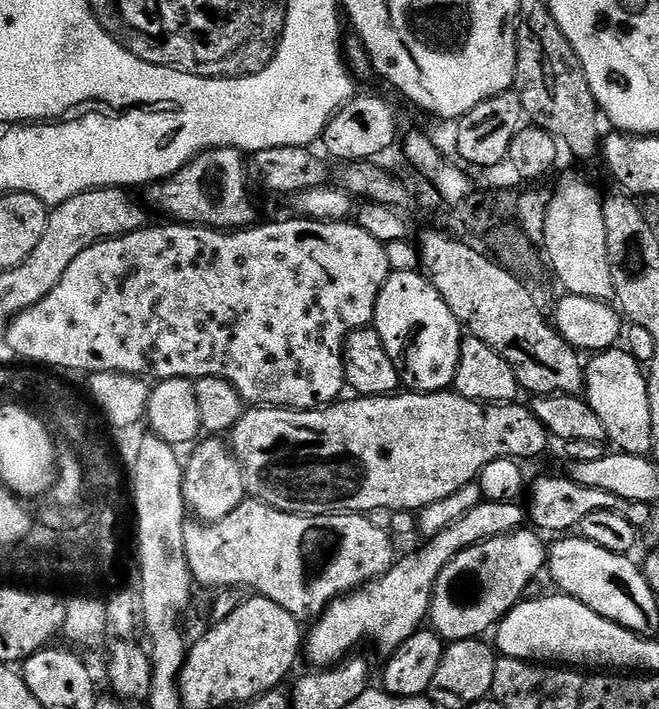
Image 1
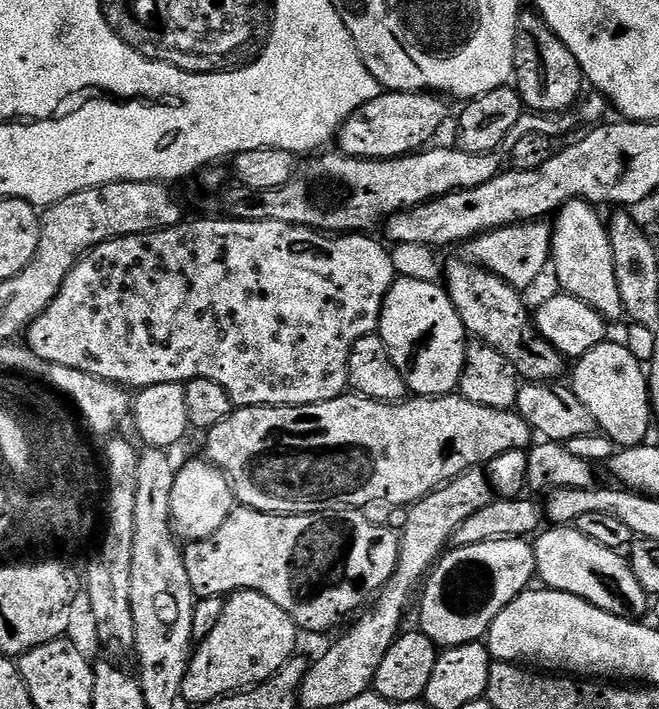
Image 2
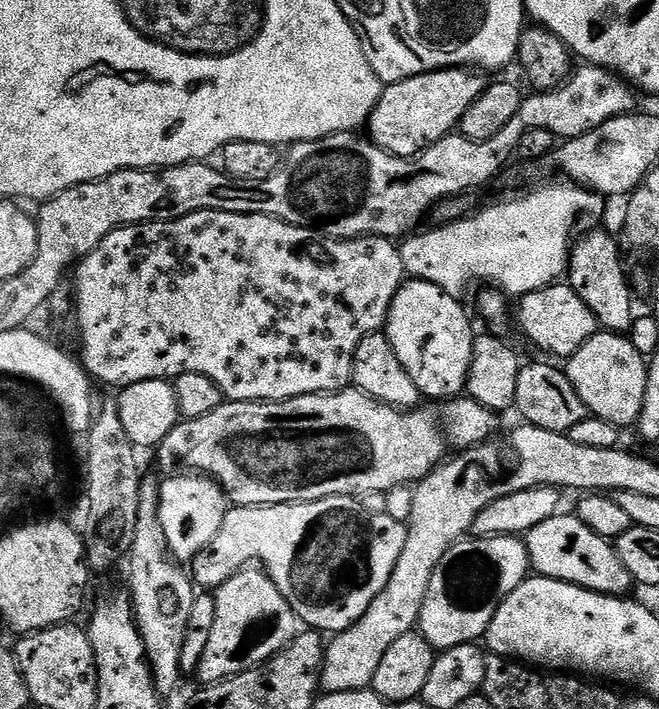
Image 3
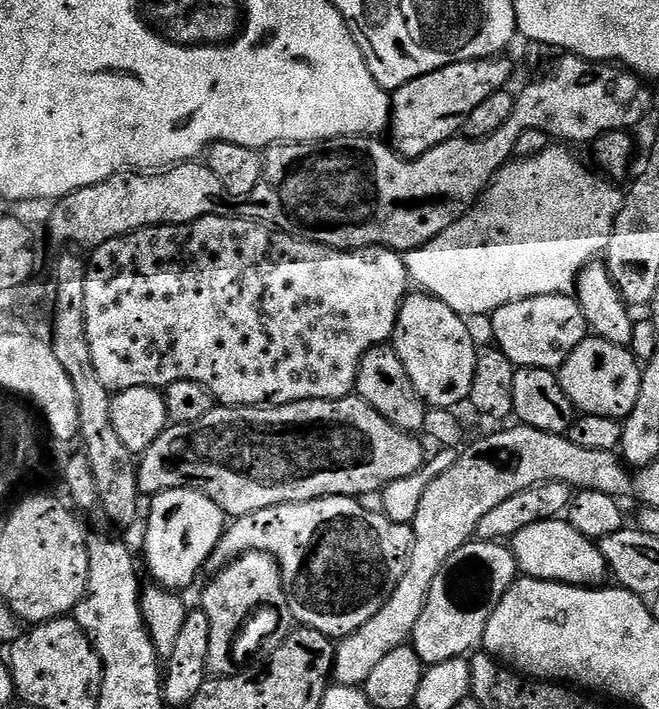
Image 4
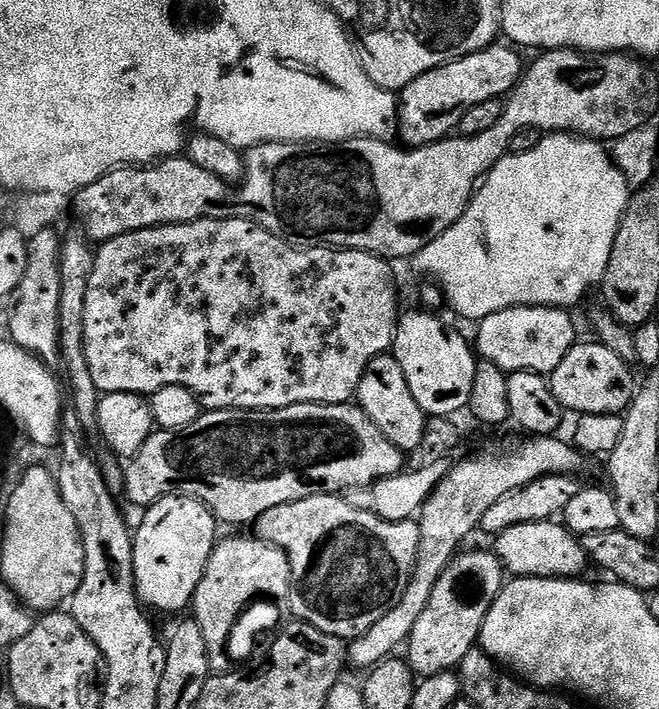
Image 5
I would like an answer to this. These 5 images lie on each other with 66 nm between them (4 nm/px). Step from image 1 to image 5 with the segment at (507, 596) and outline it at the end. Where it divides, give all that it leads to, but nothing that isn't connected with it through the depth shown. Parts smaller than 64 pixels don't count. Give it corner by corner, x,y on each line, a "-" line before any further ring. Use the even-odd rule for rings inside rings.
464,550
448,563
430,594
430,602
426,602
426,610
422,610
422,618
414,622
414,630
408,636
406,659
417,677
459,669
462,658
477,647
482,622
505,583
506,569
495,551

